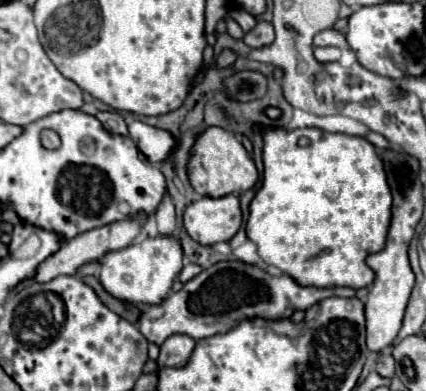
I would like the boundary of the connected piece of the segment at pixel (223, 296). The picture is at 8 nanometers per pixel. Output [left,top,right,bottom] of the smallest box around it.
[139,262,355,346]

